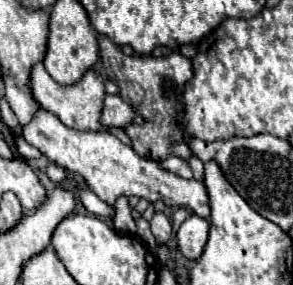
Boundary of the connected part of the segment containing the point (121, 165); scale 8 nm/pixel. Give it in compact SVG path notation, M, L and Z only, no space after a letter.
M38 110L34 120L24 126L24 140L38 148L44 156L48 156L58 166L78 174L86 180L88 188L100 196L104 202L113 206L118 196L138 196L148 202L162 200L166 206L188 208L202 218L210 218L208 192L204 182L184 180L168 170L164 170L158 162L140 158L130 146L120 142L110 132L80 132L64 126L58 116L48 110Z

